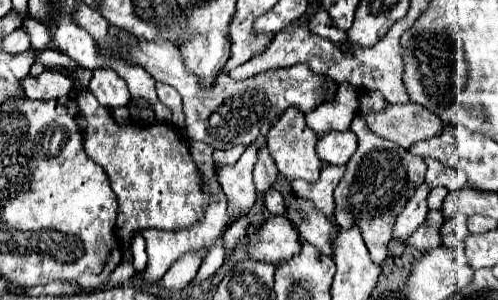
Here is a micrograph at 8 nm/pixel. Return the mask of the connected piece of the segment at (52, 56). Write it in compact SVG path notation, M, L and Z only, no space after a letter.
M44 49L42 53L38 53L38 59L40 63L48 65L48 67L54 67L54 65L66 65L66 67L76 67L76 63L70 63L70 59L66 59L66 55L58 55L58 51L52 51L52 49Z

